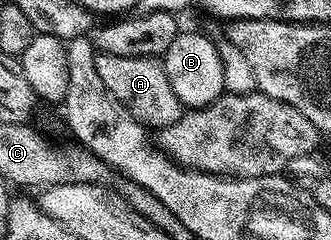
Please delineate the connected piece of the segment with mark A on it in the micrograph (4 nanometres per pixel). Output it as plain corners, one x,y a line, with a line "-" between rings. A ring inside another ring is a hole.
98,54
95,57
95,69
99,69
99,77
103,85
114,97
129,110
130,115
146,128
160,129
179,121
183,114
183,105
179,97
175,97
175,89
171,89
171,81
167,81
165,64
160,58
147,57
115,57

